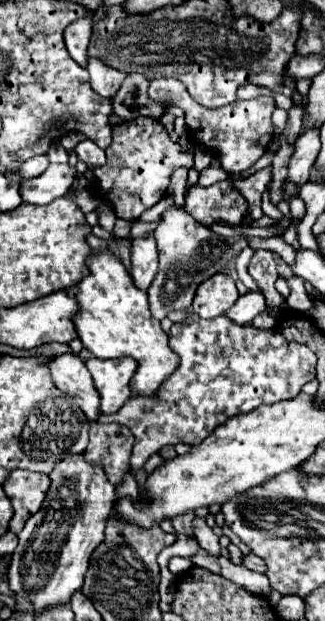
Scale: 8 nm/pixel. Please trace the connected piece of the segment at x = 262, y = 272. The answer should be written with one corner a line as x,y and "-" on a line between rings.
266,249
254,251
254,255
248,263
248,273
252,275
252,279
258,283
258,287
266,295
266,301
270,307
278,307
284,303
284,299
274,289
278,271
276,271
276,259
274,259
272,251
266,251

